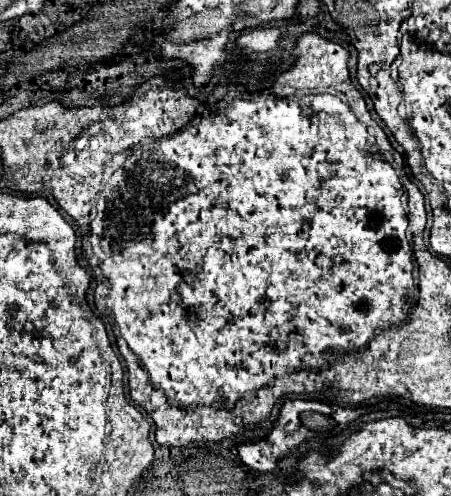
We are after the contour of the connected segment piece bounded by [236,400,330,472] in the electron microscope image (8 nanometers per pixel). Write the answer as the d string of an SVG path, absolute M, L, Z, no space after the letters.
M286 400L286 404L280 410L278 420L274 422L272 432L264 440L256 440L256 442L250 442L250 444L236 446L240 460L248 468L252 468L252 470L258 470L258 472L274 472L280 458L284 458L288 452L292 452L296 446L300 446L300 442L304 444L304 442L308 442L308 440L312 440L316 436L314 432L306 430L302 426L302 422L300 422L300 414L302 412L306 412L306 410L316 412L316 408L330 408L330 406L328 404L322 404L322 402L316 402L316 400Z

